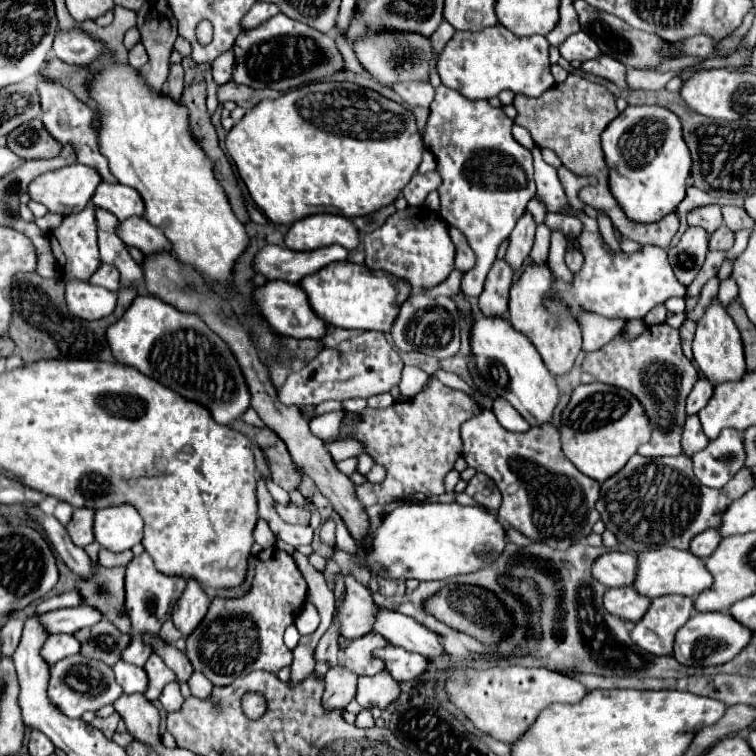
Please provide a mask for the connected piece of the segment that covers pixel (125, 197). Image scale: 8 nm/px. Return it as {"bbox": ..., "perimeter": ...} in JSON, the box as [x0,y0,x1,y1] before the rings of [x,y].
{"bbox":[91,181,143,221],"perimeter":[[[103,181],[97,187],[91,203],[99,209],[113,213],[119,221],[123,221],[123,217],[143,215],[143,201],[137,195],[137,191],[131,189],[131,187],[125,187],[121,183],[109,185],[109,183]]]}

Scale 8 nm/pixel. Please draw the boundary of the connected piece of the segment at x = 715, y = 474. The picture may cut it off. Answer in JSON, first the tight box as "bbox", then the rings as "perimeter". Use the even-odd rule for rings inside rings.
{"bbox":[693,429,743,489],"perimeter":[[[723,429],[723,433],[693,457],[695,477],[711,489],[723,487],[733,475],[743,467],[743,435],[733,429]]]}

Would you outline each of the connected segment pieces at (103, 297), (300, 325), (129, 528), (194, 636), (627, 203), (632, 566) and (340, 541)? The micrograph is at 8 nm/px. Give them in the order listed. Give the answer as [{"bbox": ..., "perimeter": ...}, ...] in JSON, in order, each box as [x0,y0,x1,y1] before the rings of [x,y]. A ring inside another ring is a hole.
[{"bbox":[65,281,117,321],"perimeter":[[[67,281],[65,297],[67,297],[67,307],[71,309],[71,313],[87,321],[103,319],[111,315],[117,303],[117,293],[105,287],[97,287],[97,285],[81,283],[81,281]]]},{"bbox":[255,281,327,339],"perimeter":[[[269,281],[267,285],[259,287],[255,291],[255,301],[259,305],[259,311],[269,321],[271,329],[275,329],[279,335],[295,337],[295,339],[321,339],[327,333],[327,323],[321,321],[321,317],[315,317],[311,313],[311,305],[307,305],[307,293],[303,287],[287,281]]]},{"bbox":[95,505,143,551],"perimeter":[[[131,505],[95,511],[95,541],[109,551],[127,551],[143,539],[143,519]]]},{"bbox":[187,547,307,687],"perimeter":[[[269,547],[255,557],[255,579],[251,591],[241,599],[215,599],[209,607],[207,617],[201,621],[199,629],[187,637],[187,657],[193,663],[195,671],[201,671],[213,685],[225,687],[231,685],[237,677],[243,677],[251,671],[269,671],[277,673],[283,667],[289,667],[293,661],[291,649],[283,643],[283,631],[289,623],[295,621],[307,597],[307,583],[301,571],[297,569],[293,557],[277,547]]]},{"bbox":[601,105,691,223],"perimeter":[[[629,105],[601,135],[609,165],[611,193],[625,215],[639,223],[653,223],[675,211],[685,199],[691,153],[683,139],[679,117],[661,105]]]},{"bbox":[593,551,637,587],"perimeter":[[[611,551],[593,565],[593,577],[605,587],[627,587],[635,581],[637,555]]]},{"bbox":[334,515,358,557],"perimeter":[[[338,515],[334,517],[334,521],[336,523],[336,545],[354,557],[358,552],[358,546],[355,539],[351,536]]]}]

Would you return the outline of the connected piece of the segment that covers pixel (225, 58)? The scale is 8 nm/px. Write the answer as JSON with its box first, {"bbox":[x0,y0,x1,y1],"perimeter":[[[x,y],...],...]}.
{"bbox":[211,51,235,85],"perimeter":[[[227,51],[223,55],[219,55],[213,63],[211,63],[211,71],[213,71],[213,79],[217,85],[225,85],[227,81],[233,79],[233,65],[235,65],[235,57],[233,51]]]}

